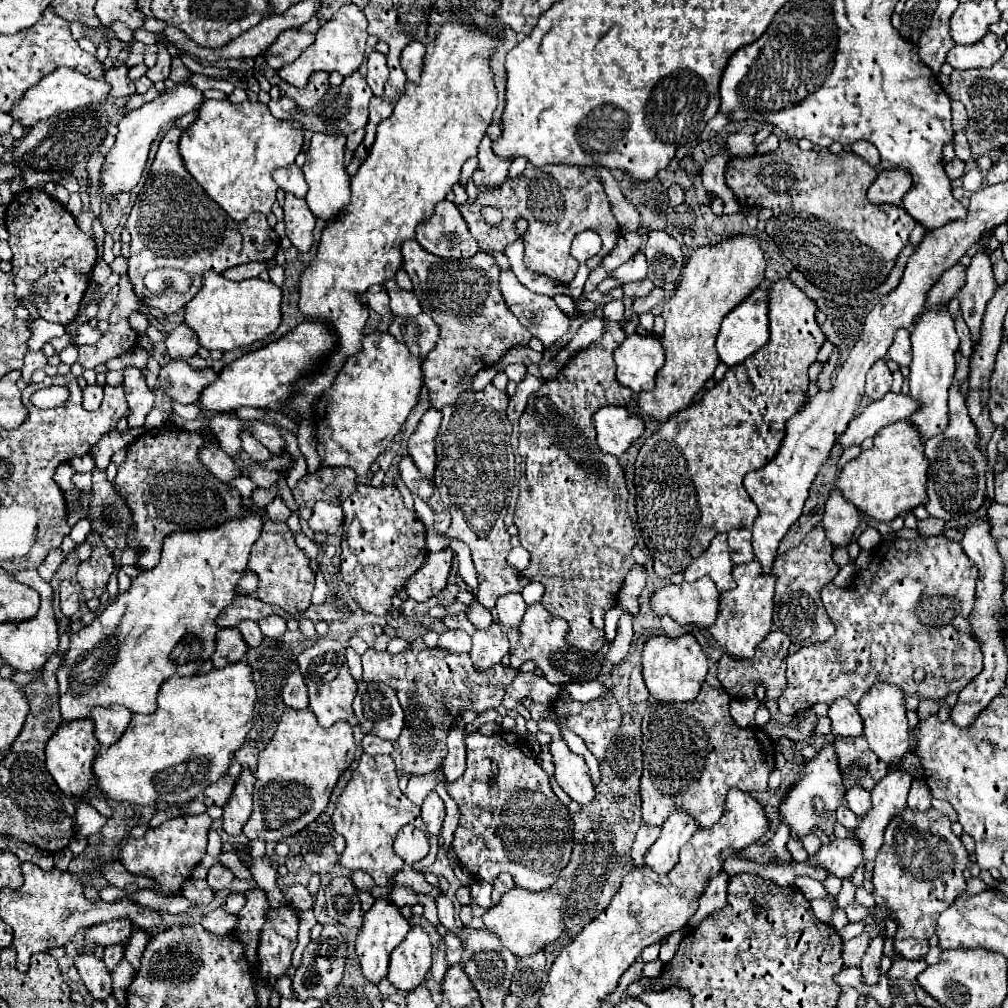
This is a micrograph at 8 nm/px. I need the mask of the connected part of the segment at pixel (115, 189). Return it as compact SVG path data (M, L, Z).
M185 81L185 83L175 83L171 89L165 89L151 103L145 103L143 107L139 107L135 111L129 111L121 119L117 141L115 141L113 149L107 153L105 163L101 167L101 189L107 195L117 195L119 191L131 191L139 183L139 179L141 179L141 173L145 169L151 143L155 141L159 131L163 127L171 125L175 119L179 119L179 117L199 109L203 105L203 101L205 101L203 91L199 91L193 83Z

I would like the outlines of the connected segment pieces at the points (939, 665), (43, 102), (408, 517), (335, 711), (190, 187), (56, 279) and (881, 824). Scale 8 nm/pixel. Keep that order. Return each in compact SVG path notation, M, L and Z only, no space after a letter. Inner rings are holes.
M937 535L937 537L919 537L915 541L905 541L905 539L889 539L889 541L883 541L883 547L873 555L869 567L861 573L857 573L851 581L849 587L837 587L835 583L827 583L823 589L821 589L821 599L823 599L823 605L827 609L827 615L829 619L833 621L835 625L835 635L823 643L813 643L813 645L807 645L807 647L801 647L799 651L791 653L787 657L787 689L783 691L783 695L779 697L779 711L783 715L795 715L799 711L805 711L809 709L811 705L815 703L831 703L839 697L845 697L849 699L853 705L857 705L863 697L863 693L873 685L873 683L891 683L891 685L897 685L901 687L905 699L917 695L919 699L945 699L947 693L959 693L977 673L981 673L983 669L983 654L980 649L979 641L975 639L973 635L973 629L971 629L971 613L973 611L973 603L975 603L975 590L977 579L977 567L975 563L971 563L967 559L967 555L963 555L963 549L959 543L943 537L943 535ZM915 669L923 669L925 671L925 679L921 683L915 683L913 681L913 673Z
M59 67L53 73L45 75L39 85L31 87L31 91L27 91L27 95L23 95L23 99L19 99L19 103L15 105L15 111L11 111L13 119L23 123L25 127L31 127L37 121L55 117L59 113L65 111L75 111L79 107L91 107L91 105L99 105L105 101L105 97L109 95L111 85L101 77L101 79L91 79L75 69L69 67Z
M357 483L355 491L343 501L345 521L343 539L347 547L341 553L341 577L357 591L357 603L361 609L373 615L387 615L391 609L391 597L403 583L417 571L427 555L425 525L417 515L405 509L397 489L383 489Z
M321 637L313 647L305 649L299 657L299 671L305 677L309 687L309 709L315 713L321 727L331 727L335 721L347 721L353 717L353 699L355 699L355 679L351 677L345 661L345 647L329 637Z
M171 127L167 135L163 137L157 157L151 165L151 171L145 179L145 185L141 187L137 201L133 203L129 223L125 223L125 227L129 227L129 233L131 233L129 279L135 287L135 293L141 303L149 307L157 307L165 315L177 313L181 307L185 307L189 299L195 297L197 289L201 287L203 271L223 273L225 269L239 265L243 239L247 243L255 243L251 249L259 251L259 261L273 259L279 247L279 237L277 233L269 233L271 229L263 215L253 213L243 223L235 223L213 199L209 199L203 193L203 189L195 183L195 179L183 167L183 159L179 159L177 145L179 145L181 133L183 133L181 129ZM239 231L243 235L239 235ZM159 267L173 267L173 269L185 271L187 275L193 275L189 291L181 294L169 293L161 297L147 293L143 285L143 277L147 271L159 269Z
M25 189L17 193L7 205L5 227L9 231L9 247L13 251L11 275L15 279L15 297L31 301L37 307L39 315L49 323L67 325L69 321L73 321L79 311L79 301L91 281L91 269L97 263L93 237L85 235L77 227L75 217L45 189Z
M891 769L891 771L873 787L873 791L871 791L871 795L873 795L873 809L871 809L871 811L865 815L865 819L861 821L859 831L855 831L855 837L863 843L863 857L865 857L865 861L863 861L863 863L855 869L855 873L853 873L853 883L855 883L855 887L863 885L863 873L865 873L863 865L865 865L867 861L873 861L873 859L875 859L879 847L883 845L883 833L885 833L889 821L891 821L897 813L901 813L901 811L907 807L907 795L909 795L911 783L913 783L913 775L911 775L911 773L901 771L901 769Z

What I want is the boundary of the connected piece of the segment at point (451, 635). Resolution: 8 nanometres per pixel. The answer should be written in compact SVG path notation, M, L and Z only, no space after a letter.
M447 630L440 634L438 646L453 654L468 654L471 650L471 638L465 631Z

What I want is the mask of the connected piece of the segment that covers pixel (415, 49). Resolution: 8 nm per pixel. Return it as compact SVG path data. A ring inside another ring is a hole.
M419 41L409 43L401 53L401 67L403 67L407 79L413 81L413 83L419 83L423 57L425 57L425 45L419 43Z

